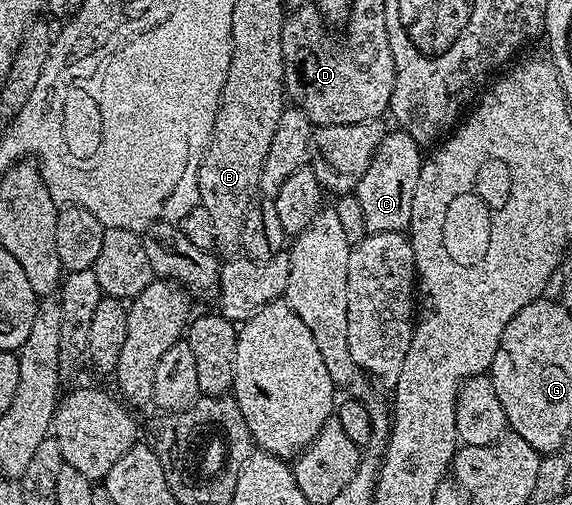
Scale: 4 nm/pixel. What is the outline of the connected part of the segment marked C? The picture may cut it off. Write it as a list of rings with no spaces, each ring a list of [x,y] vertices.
[[[385,132],[370,167],[366,167],[366,175],[362,175],[362,179],[354,190],[358,203],[362,203],[362,216],[366,219],[366,227],[369,233],[404,233],[412,223],[414,187],[418,187],[418,175],[422,164],[422,147],[409,133],[395,132]]]

